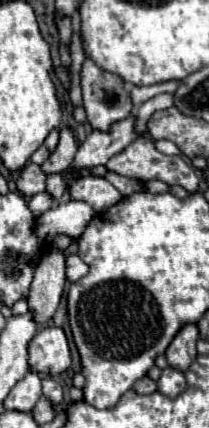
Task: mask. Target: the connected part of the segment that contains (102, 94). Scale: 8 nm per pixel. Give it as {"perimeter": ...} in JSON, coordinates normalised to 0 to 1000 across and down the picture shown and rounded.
{"perimeter":[[[426,131],[388,150],[388,210],[416,280],[455,304],[522,304],[531,285],[636,262],[627,215],[560,173],[493,168]]]}

